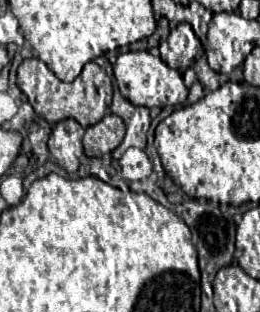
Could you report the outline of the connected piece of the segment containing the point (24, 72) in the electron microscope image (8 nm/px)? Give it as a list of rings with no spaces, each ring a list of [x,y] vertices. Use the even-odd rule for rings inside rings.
[[[28,58],[18,66],[18,88],[28,96],[34,112],[50,124],[74,118],[84,128],[94,126],[106,116],[106,110],[112,102],[112,80],[108,78],[108,74],[102,72],[102,68],[92,62],[84,66],[82,74],[74,82],[66,84],[58,80],[56,74],[42,60]]]

